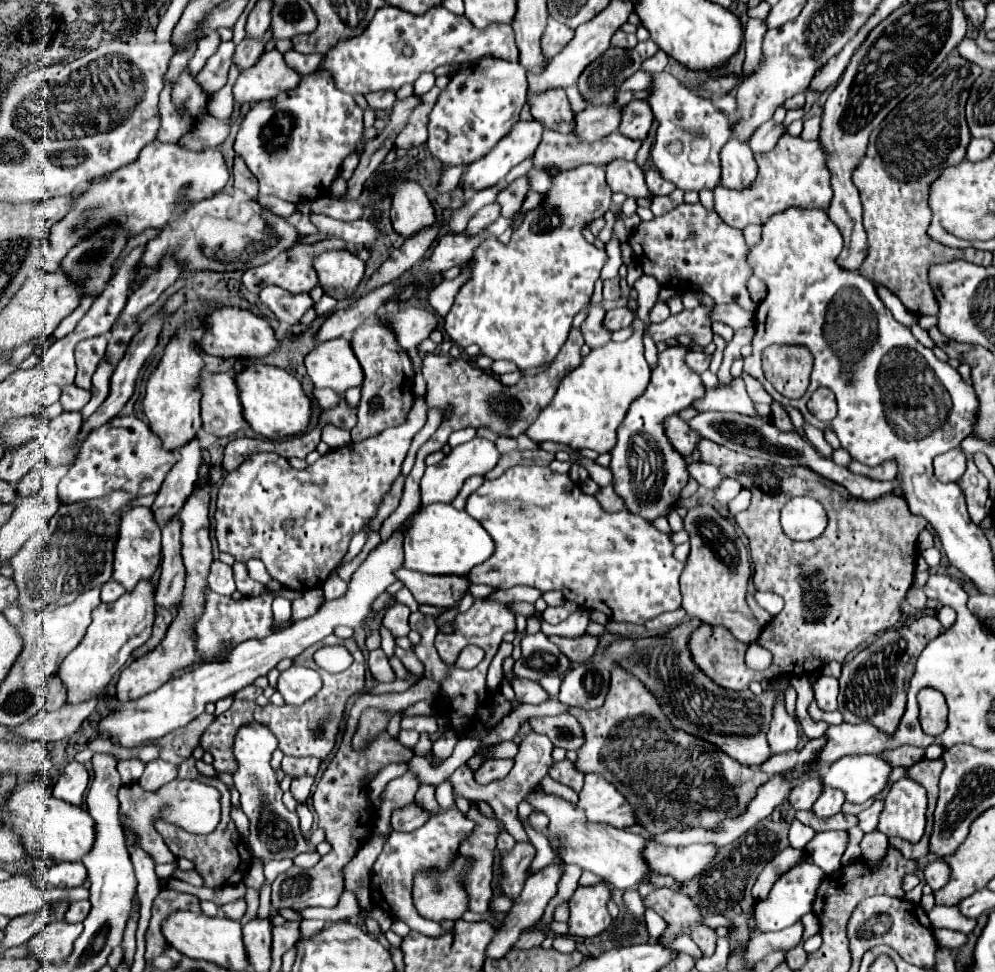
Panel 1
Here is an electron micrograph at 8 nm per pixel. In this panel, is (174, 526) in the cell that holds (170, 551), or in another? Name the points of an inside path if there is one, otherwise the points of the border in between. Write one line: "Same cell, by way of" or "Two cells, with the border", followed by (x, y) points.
Same cell, by way of (167, 533)

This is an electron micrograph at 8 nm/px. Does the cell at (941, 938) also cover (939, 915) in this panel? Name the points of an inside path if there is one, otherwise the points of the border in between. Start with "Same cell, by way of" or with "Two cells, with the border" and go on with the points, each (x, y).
Two cells, with the border (933, 929), (949, 928), (950, 930), (957, 930), (967, 935)

